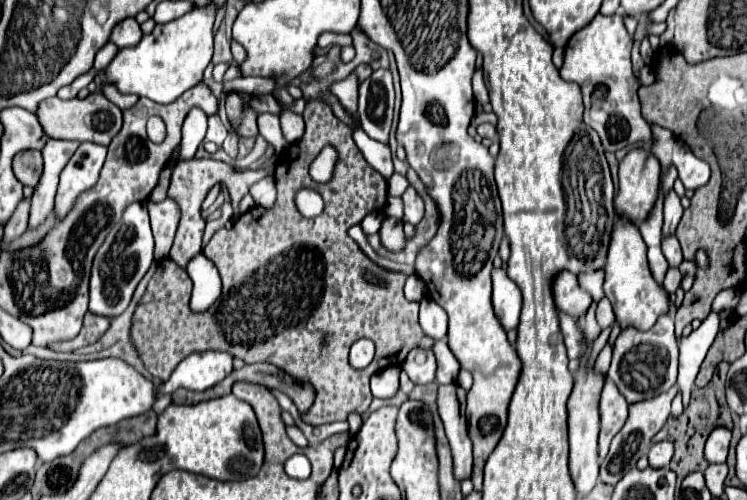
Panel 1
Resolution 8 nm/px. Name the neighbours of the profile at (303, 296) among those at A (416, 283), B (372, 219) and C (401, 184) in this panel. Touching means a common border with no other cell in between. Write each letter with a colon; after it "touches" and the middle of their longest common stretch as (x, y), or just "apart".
A: touches (404, 294)
B: touches (369, 213)
C: touches (386, 187)

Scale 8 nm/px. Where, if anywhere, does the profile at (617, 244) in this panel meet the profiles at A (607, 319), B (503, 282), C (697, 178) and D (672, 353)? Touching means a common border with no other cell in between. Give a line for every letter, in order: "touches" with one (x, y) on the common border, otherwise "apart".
A: touches (611, 307)
B: apart
C: apart
D: touches (644, 329)

